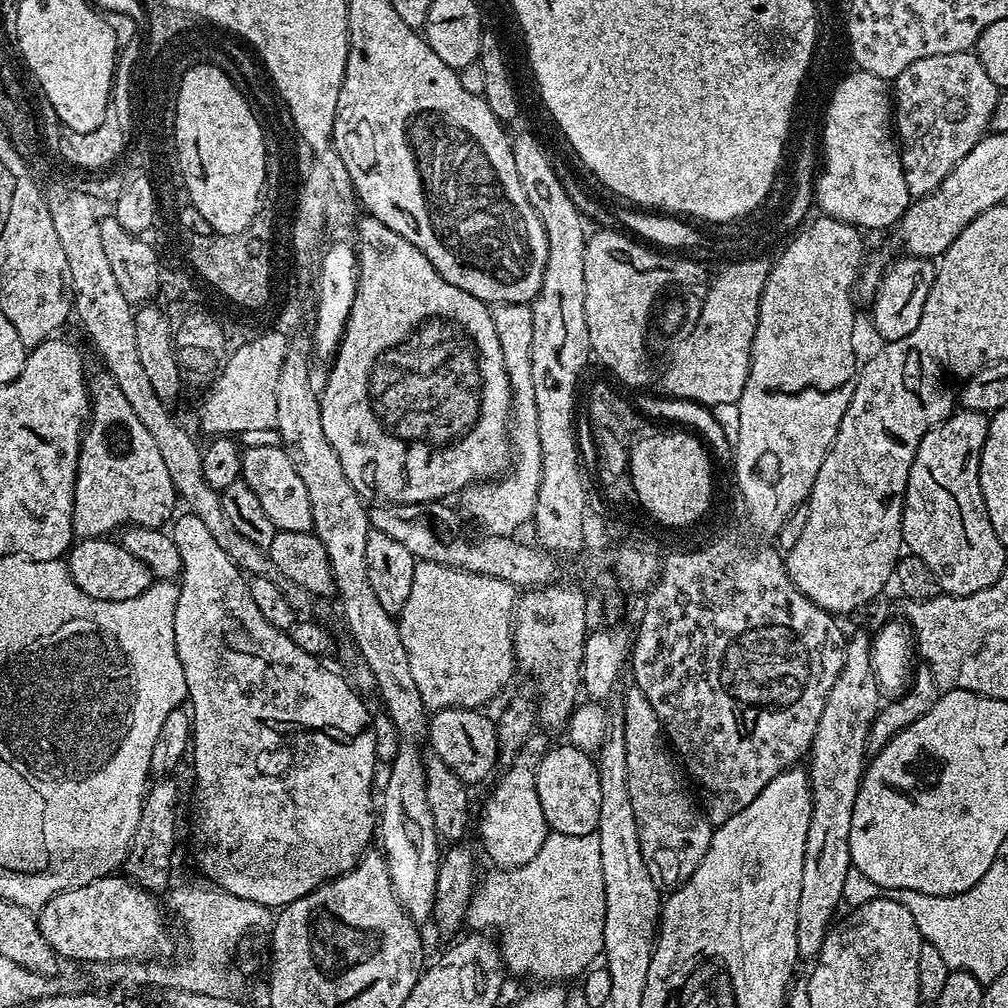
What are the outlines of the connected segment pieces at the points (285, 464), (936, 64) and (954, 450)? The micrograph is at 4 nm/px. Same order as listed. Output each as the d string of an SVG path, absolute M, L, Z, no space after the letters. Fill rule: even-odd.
M256 444L253 448L243 449L240 457L242 479L254 490L254 494L258 494L262 510L266 510L276 529L282 532L309 531L312 527L310 494L306 494L306 486L302 478L298 478L298 470L294 470L294 462L290 462L283 447L273 444Z
M972 50L958 54L934 54L934 58L918 58L918 62L910 62L910 66L906 66L906 70L902 70L902 74L896 76L894 81L894 132L898 137L900 161L909 197L919 198L933 192L946 178L946 174L950 174L950 170L954 170L954 166L958 166L958 162L962 162L962 158L966 158L966 154L970 154L970 150L974 150L980 137L989 131L991 114L994 112L997 95L996 84L990 82L990 74L986 74L986 70L982 70L982 62L978 62L976 53Z
M974 410L953 411L951 416L948 416L938 426L934 426L928 431L922 438L922 442L918 442L918 450L914 454L914 462L910 466L910 478L906 482L904 513L902 514L903 547L907 549L911 555L922 558L922 562L926 562L926 566L930 566L930 570L934 570L934 578L938 578L941 593L949 596L969 596L978 590L986 590L986 586L990 586L994 583L1002 574L1002 570L1006 567L1006 560L1004 560L1006 550L1002 546L998 534L994 534L994 526L986 514L986 502L982 498L982 490L980 489L980 455L982 454L982 446L986 442L988 422L989 417L982 412L975 412Z

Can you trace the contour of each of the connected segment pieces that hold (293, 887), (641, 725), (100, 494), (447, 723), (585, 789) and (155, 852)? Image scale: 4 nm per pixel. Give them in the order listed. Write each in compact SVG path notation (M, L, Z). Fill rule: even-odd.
M187 510L181 511L179 515L171 521L170 535L174 538L174 546L178 546L178 554L182 554L182 570L178 577L180 593L178 594L178 606L174 606L174 642L178 650L178 662L182 662L182 674L186 674L186 690L188 691L187 703L189 705L192 704L192 708L190 707L190 719L192 721L190 764L192 760L192 772L196 775L196 805L192 808L192 832L196 835L196 841L192 844L192 852L196 855L197 866L213 880L209 881L211 881L219 891L229 892L238 898L246 898L250 902L258 902L269 910L279 910L283 908L285 904L294 902L306 894L310 894L319 884L325 884L325 882L331 880L333 876L340 876L343 872L348 872L360 861L360 857L369 851L371 844L368 843L374 840L374 833L378 828L378 816L374 811L374 804L372 808L372 779L376 776L376 764L378 765L376 733L373 732L370 727L368 708L360 701L361 693L353 688L345 677L343 680L338 673L331 672L324 664L319 664L321 661L317 659L317 657L306 653L305 650L300 650L291 640L287 631L275 628L270 622L266 622L266 618L262 618L262 610L258 610L258 606L254 606L254 602L252 601L252 595L248 589L248 580L246 579L245 573L236 561L228 557L226 550L222 550L222 546L218 546L218 542L214 542L214 534L210 534L210 529L206 527L206 522L202 522L202 518L198 518L195 514Z
M629 688L624 696L622 715L630 802L634 806L634 818L638 818L638 842L642 846L642 858L646 862L646 870L650 870L650 878L654 878L662 890L675 890L687 882L702 862L712 841L714 826L706 819L697 801L688 797L676 773L677 761L658 722L658 714L654 714L654 706L650 706L640 688Z
M100 370L92 380L92 413L76 453L71 531L80 538L104 538L134 524L163 529L173 519L176 504L176 487L158 454L154 434L138 422L138 414L126 402L118 382Z
M442 708L433 711L428 722L426 744L427 747L432 747L431 755L442 758L442 762L446 762L446 766L450 766L450 770L454 770L454 774L458 774L458 778L462 778L462 782L469 786L475 786L479 780L486 779L495 768L498 768L500 747L498 746L496 722L491 715L488 717L486 713L487 711L475 708Z
M573 744L552 746L537 768L537 792L549 829L558 834L590 834L598 826L602 793L598 786L596 760Z
M160 778L149 783L142 802L142 814L138 818L138 830L134 830L130 850L122 865L123 875L153 894L163 893L169 887L168 871L172 868L172 851L176 848L176 803L180 800L174 781L172 778Z

